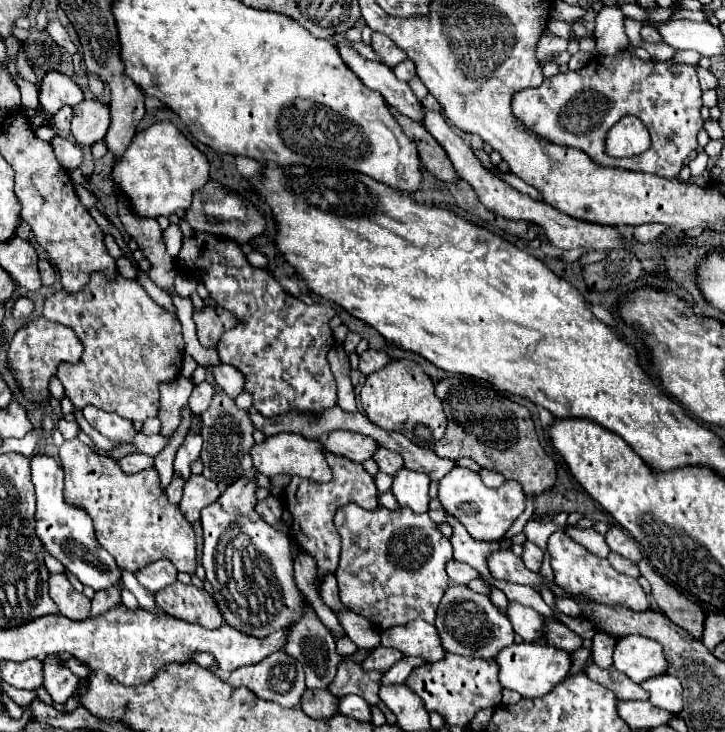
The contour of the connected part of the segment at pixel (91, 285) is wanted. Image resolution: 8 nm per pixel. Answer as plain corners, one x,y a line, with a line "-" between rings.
94,274
80,292
68,294
64,290
52,294
44,304
44,318
60,322
76,332
84,344
84,354
78,364
60,364
58,378
66,390
66,396
74,408
82,410
88,404
104,408
106,412
116,412
122,418
140,422
146,418
156,418
160,408
160,384
174,382
182,368
184,338
182,326
176,314
170,314
158,306
136,280
106,280
102,274

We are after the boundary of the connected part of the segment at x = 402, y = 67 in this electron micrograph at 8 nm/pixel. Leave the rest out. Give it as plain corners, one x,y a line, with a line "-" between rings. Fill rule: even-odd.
408,58
408,60
404,60
402,64
398,64
398,66
394,68
394,74
398,76
398,80
410,82
410,80
416,76
416,66
414,66
414,62

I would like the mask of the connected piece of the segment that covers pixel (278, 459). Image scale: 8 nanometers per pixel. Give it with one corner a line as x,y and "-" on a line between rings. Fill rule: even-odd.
282,432
278,436
270,436
262,444
254,444
252,460
254,460
254,468
268,478
272,478
276,474
290,474
290,476
300,476
300,478
312,478
316,482
330,482
332,480
332,470
326,464
322,444
316,440
306,440
302,436
288,434
288,432

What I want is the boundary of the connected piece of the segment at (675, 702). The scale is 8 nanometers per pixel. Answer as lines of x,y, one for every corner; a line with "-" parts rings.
656,676
654,680
642,682
642,688
650,692
650,704
668,710
670,714
682,712
682,686
676,676

